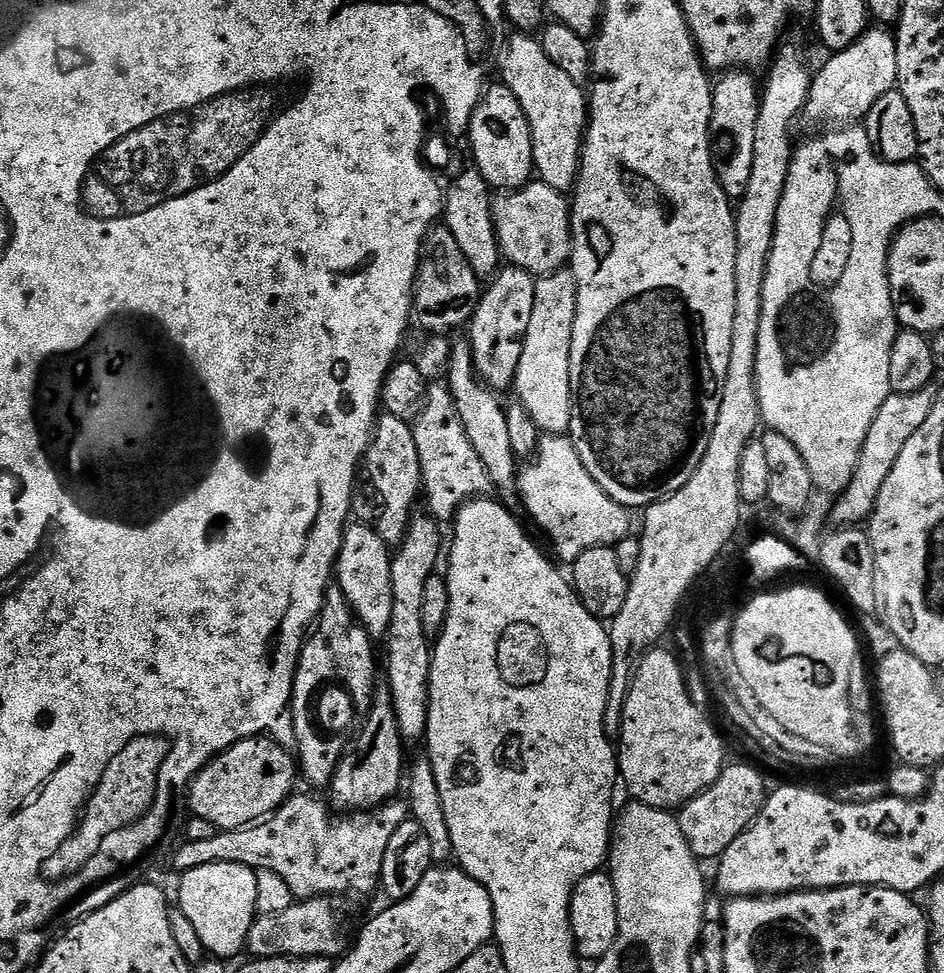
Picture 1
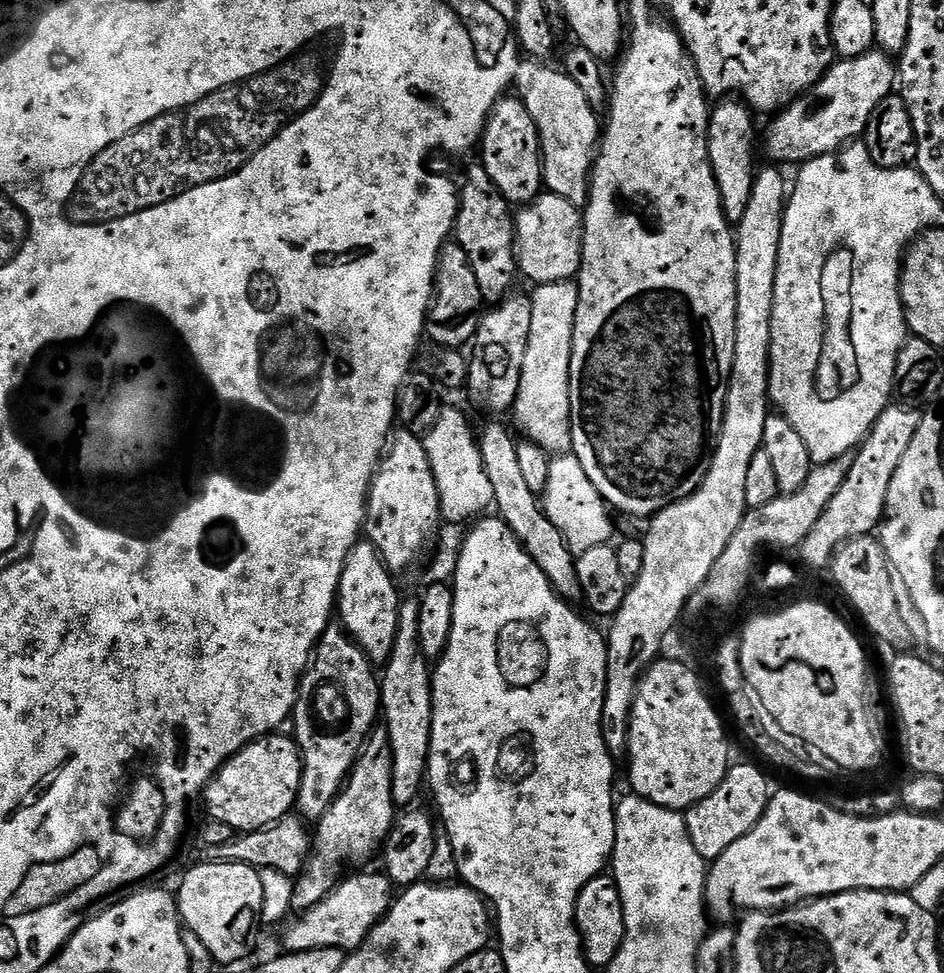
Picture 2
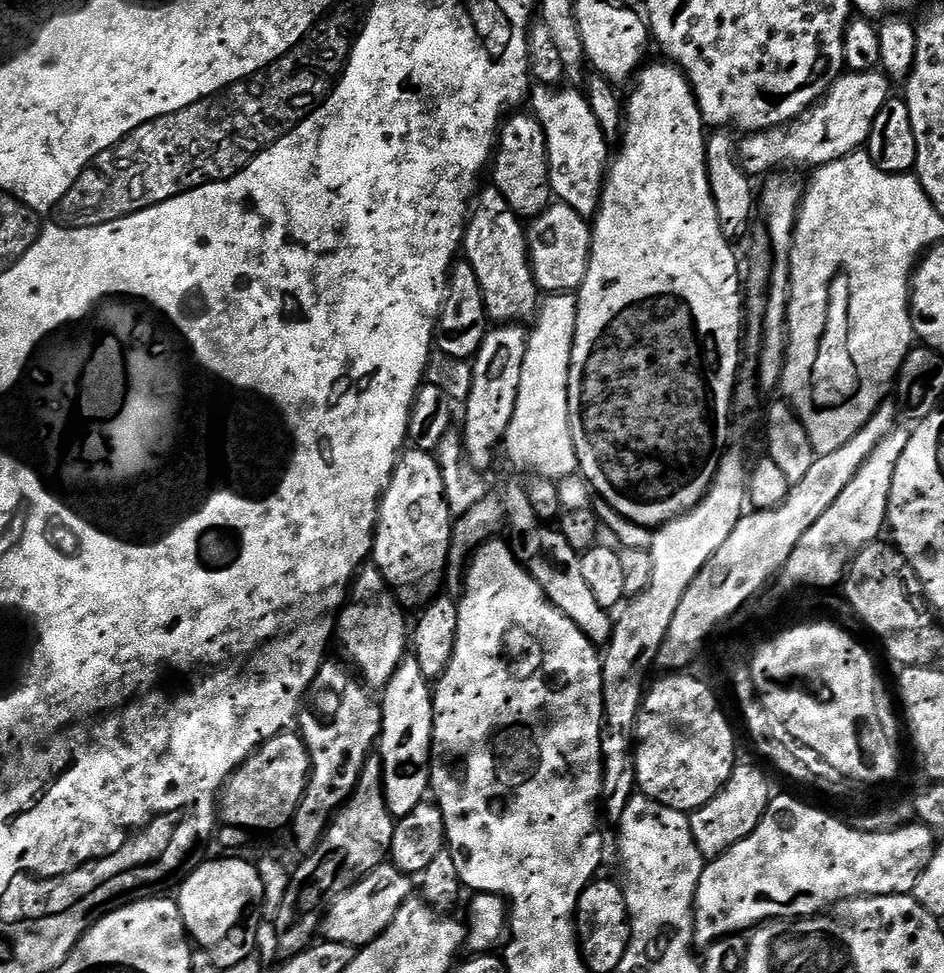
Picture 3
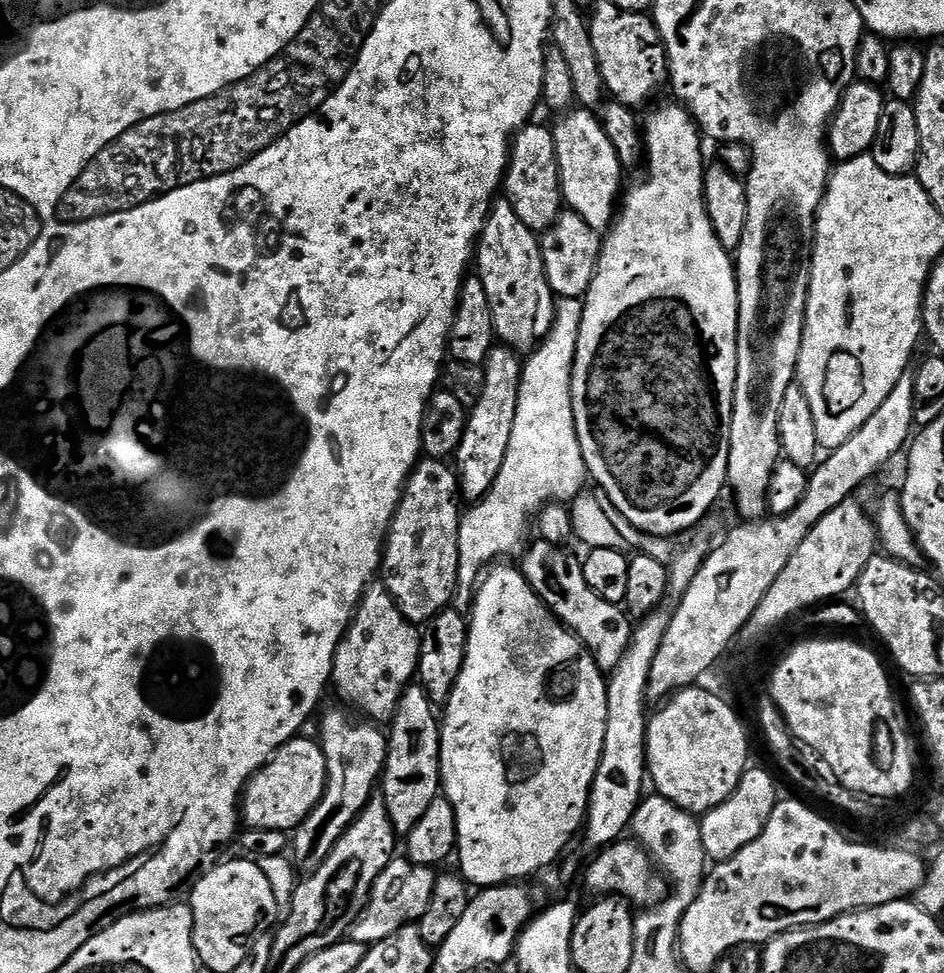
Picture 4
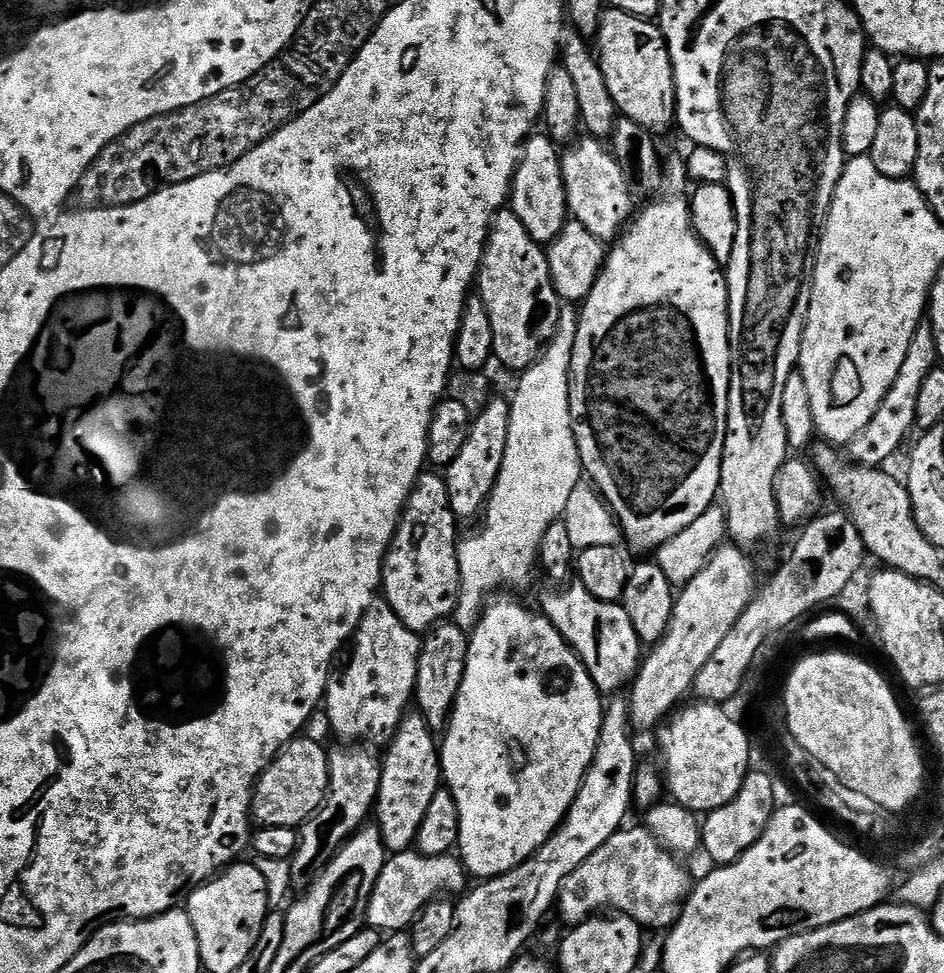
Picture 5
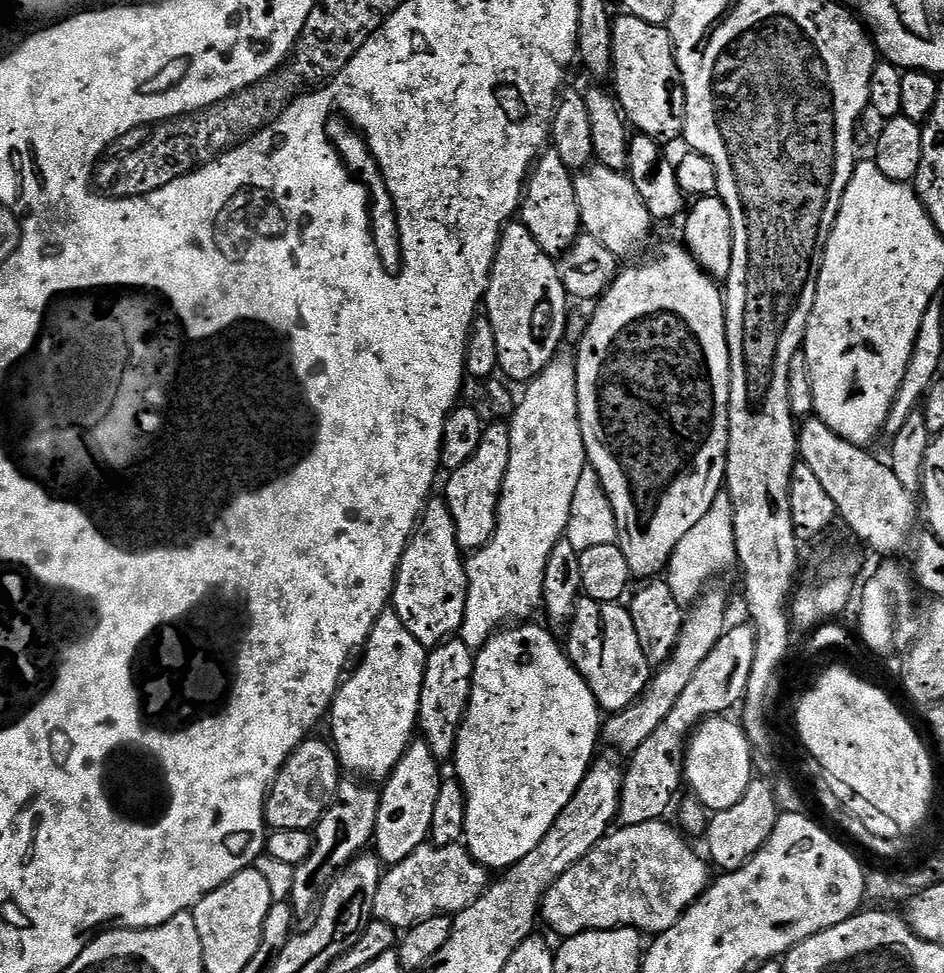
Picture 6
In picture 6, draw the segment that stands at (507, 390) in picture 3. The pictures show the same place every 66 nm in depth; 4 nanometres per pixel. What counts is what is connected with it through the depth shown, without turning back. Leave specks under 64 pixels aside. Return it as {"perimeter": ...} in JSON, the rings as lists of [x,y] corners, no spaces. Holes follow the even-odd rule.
{"perimeter":[[[492,422],[485,427],[478,448],[458,470],[447,477],[448,485],[444,488],[442,499],[448,505],[454,518],[454,530],[458,546],[465,553],[471,554],[485,548],[496,533],[496,511],[500,505],[500,491],[510,466],[510,427],[504,422]]]}

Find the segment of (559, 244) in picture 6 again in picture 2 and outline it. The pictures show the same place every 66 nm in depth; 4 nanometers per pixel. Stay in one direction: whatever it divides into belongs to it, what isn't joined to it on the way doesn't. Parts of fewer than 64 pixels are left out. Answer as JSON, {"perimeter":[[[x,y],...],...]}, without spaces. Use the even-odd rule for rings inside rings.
{"perimeter":[[[505,95],[492,107],[478,145],[479,159],[494,186],[507,198],[509,205],[523,206],[536,199],[544,188],[544,171],[540,157],[538,126],[530,118],[530,110],[515,95]]]}

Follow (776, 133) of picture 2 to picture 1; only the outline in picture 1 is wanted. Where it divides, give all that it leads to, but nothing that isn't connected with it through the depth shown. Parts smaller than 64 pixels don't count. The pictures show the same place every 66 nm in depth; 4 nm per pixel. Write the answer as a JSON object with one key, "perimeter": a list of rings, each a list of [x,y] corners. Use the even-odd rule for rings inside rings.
{"perimeter":[[[869,27],[848,49],[831,55],[822,70],[815,73],[802,113],[803,123],[820,124],[826,116],[854,124],[864,119],[874,103],[897,85],[897,44],[895,35],[885,27]]]}

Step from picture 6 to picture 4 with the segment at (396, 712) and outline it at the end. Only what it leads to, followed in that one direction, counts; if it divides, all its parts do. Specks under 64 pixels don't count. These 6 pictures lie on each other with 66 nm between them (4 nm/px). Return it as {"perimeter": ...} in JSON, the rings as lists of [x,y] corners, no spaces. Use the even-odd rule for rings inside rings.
{"perimeter":[[[383,583],[369,584],[364,596],[354,609],[352,622],[344,631],[344,636],[336,647],[336,656],[332,659],[331,683],[334,688],[336,684],[337,694],[346,703],[353,704],[357,708],[355,711],[363,714],[367,719],[373,722],[391,721],[402,694],[408,685],[413,683],[420,667],[420,638],[421,633],[417,625],[410,623],[402,614],[402,610],[398,610],[394,598]]]}

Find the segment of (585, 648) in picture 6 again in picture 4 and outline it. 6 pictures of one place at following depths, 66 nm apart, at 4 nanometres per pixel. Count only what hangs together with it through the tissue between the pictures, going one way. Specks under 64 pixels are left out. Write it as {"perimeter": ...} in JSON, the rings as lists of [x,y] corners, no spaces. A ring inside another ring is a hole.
{"perimeter":[[[539,538],[533,540],[532,545],[527,545],[528,553],[525,554],[522,565],[528,585],[536,591],[552,615],[588,647],[588,653],[601,672],[612,673],[618,662],[622,662],[622,654],[626,654],[628,643],[632,640],[634,624],[629,613],[621,605],[606,602],[606,598],[598,598],[598,594],[590,590],[579,555],[576,557],[563,552],[565,549],[558,544]]]}

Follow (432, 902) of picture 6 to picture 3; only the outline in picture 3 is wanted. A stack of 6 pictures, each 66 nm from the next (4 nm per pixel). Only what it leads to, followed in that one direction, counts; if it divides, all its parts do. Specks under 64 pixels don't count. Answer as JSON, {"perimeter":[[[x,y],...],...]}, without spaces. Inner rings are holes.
{"perimeter":[[[391,862],[380,864],[366,879],[357,882],[329,905],[322,921],[323,939],[350,944],[357,950],[374,942],[382,934],[382,930],[386,930],[386,926],[394,922],[394,916],[398,914],[400,907],[413,899],[412,880],[409,873],[398,870]]]}

